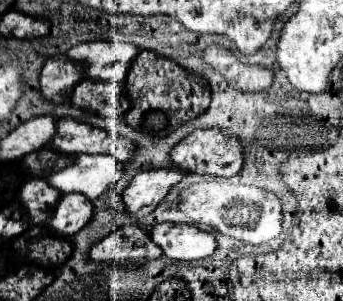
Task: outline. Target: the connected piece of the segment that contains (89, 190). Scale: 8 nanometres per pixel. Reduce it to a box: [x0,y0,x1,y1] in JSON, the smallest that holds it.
[48,154,124,200]

